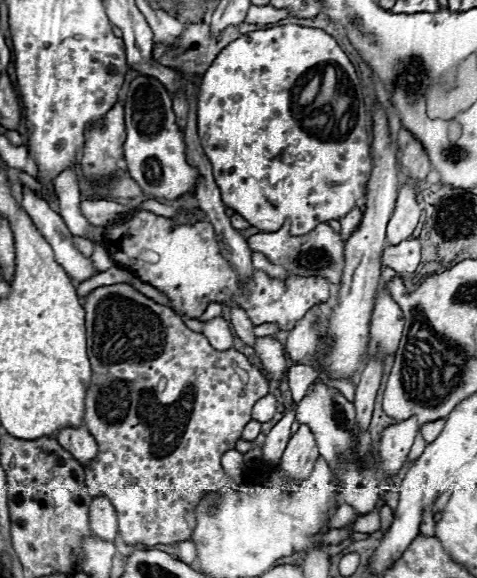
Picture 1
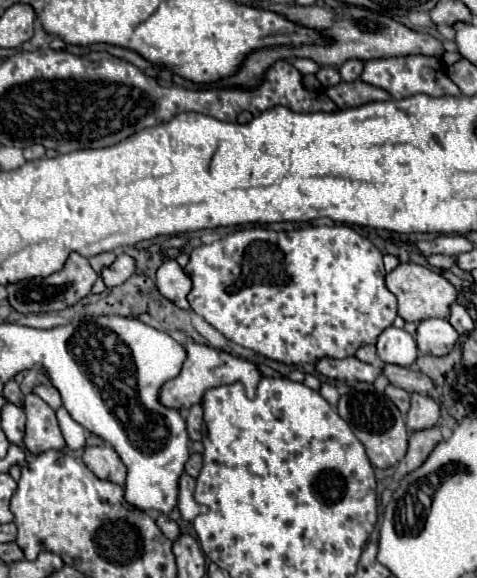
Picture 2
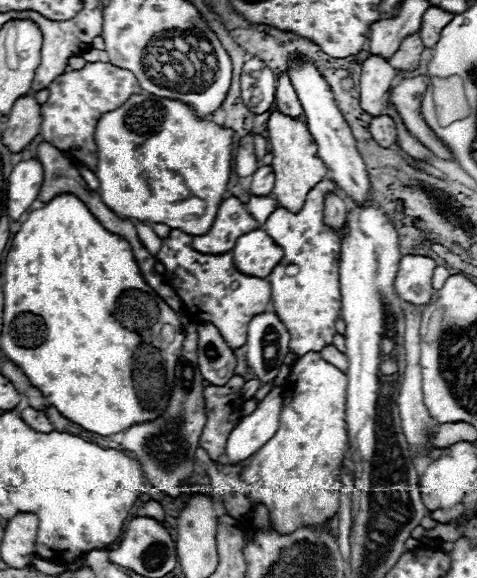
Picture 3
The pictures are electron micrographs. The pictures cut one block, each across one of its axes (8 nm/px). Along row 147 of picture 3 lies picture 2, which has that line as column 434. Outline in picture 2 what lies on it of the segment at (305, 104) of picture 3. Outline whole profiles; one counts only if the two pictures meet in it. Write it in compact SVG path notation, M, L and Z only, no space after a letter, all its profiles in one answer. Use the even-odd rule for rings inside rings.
M426 318L418 324L416 344L422 354L444 356L458 340L458 332L446 318Z

